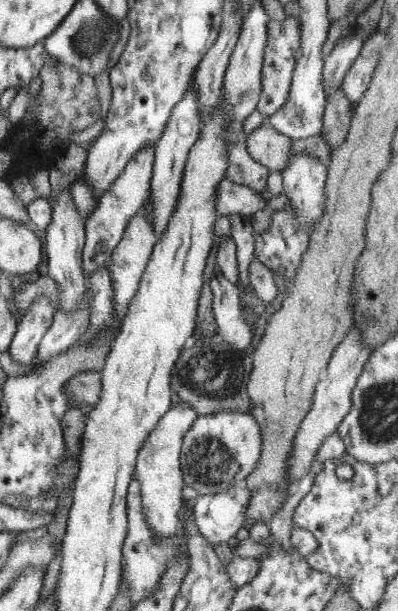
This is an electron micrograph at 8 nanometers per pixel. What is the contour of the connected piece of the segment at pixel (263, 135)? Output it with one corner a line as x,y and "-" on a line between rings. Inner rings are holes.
265,122
247,135
246,147
249,155
268,171
283,172
290,163
291,141

